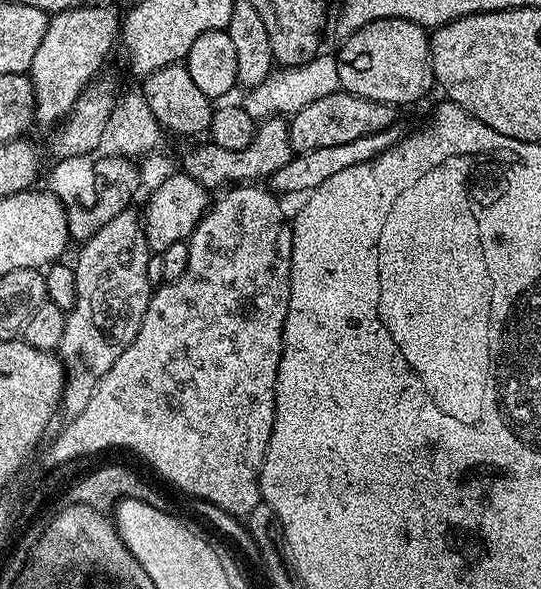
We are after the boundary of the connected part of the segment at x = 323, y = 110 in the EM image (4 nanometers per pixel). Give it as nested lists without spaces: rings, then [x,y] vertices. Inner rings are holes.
[[[337,91],[324,99],[315,100],[290,117],[288,130],[293,154],[318,151],[318,147],[338,147],[342,143],[351,143],[353,139],[362,139],[362,135],[374,135],[374,131],[386,131],[397,124],[396,113],[397,110],[386,103]]]

